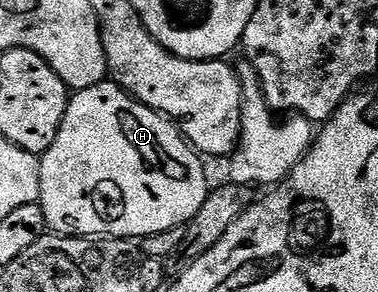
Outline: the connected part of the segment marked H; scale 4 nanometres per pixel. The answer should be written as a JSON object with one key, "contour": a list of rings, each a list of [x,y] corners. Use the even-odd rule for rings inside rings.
{"contour":[[[105,79],[94,87],[86,87],[71,94],[66,107],[66,115],[62,119],[62,127],[58,127],[58,135],[54,143],[40,157],[40,199],[38,203],[44,212],[44,224],[53,234],[62,237],[91,237],[93,239],[101,235],[143,239],[155,233],[187,226],[188,221],[194,219],[194,215],[198,215],[198,207],[202,207],[202,203],[208,198],[210,192],[210,184],[208,185],[208,177],[204,174],[203,163],[205,164],[201,154],[192,148],[192,144],[180,132],[180,126],[171,117],[164,116],[156,109],[146,107],[115,81]]]}

